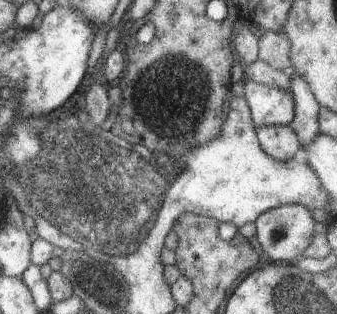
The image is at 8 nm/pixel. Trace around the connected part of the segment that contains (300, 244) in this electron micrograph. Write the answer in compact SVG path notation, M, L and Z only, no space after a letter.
M284 205L263 212L254 224L255 236L263 247L264 258L272 263L283 263L284 260L287 260L292 264L295 257L301 255L303 250L310 246L311 238L315 234L315 223L312 211L304 205Z

